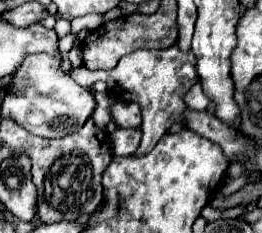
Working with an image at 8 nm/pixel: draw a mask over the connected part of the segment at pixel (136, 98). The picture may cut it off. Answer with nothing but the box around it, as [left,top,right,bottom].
[71,44,197,156]

